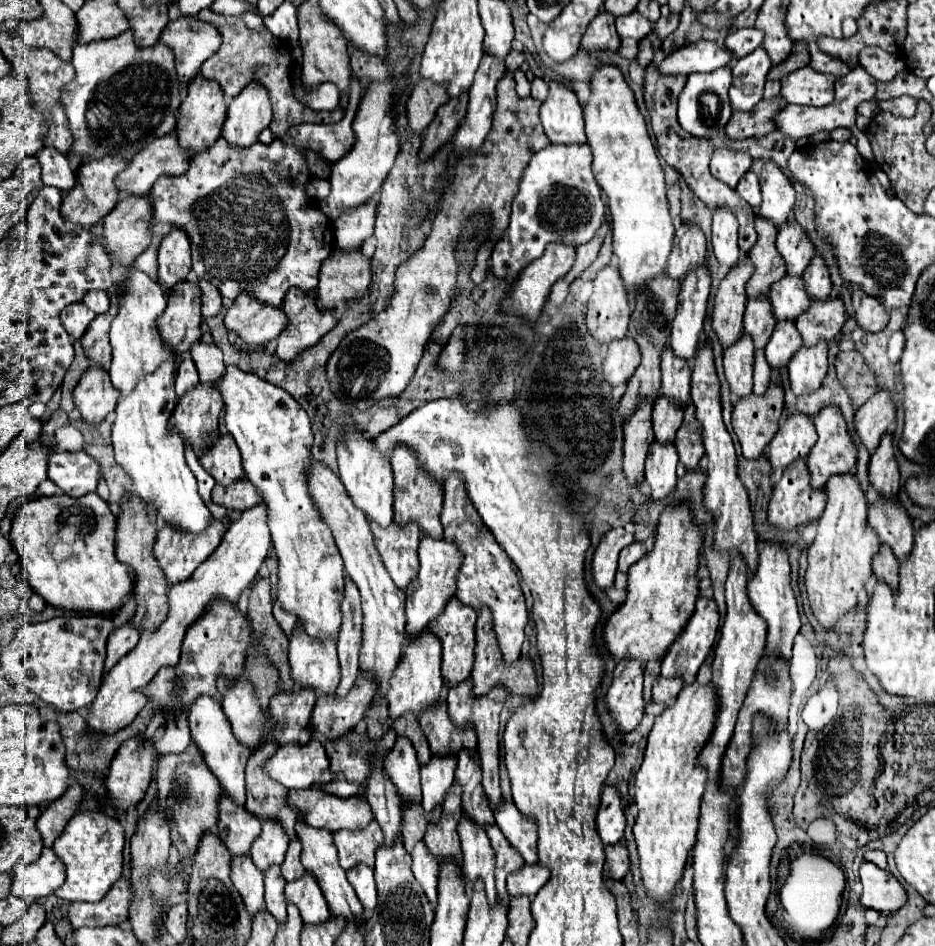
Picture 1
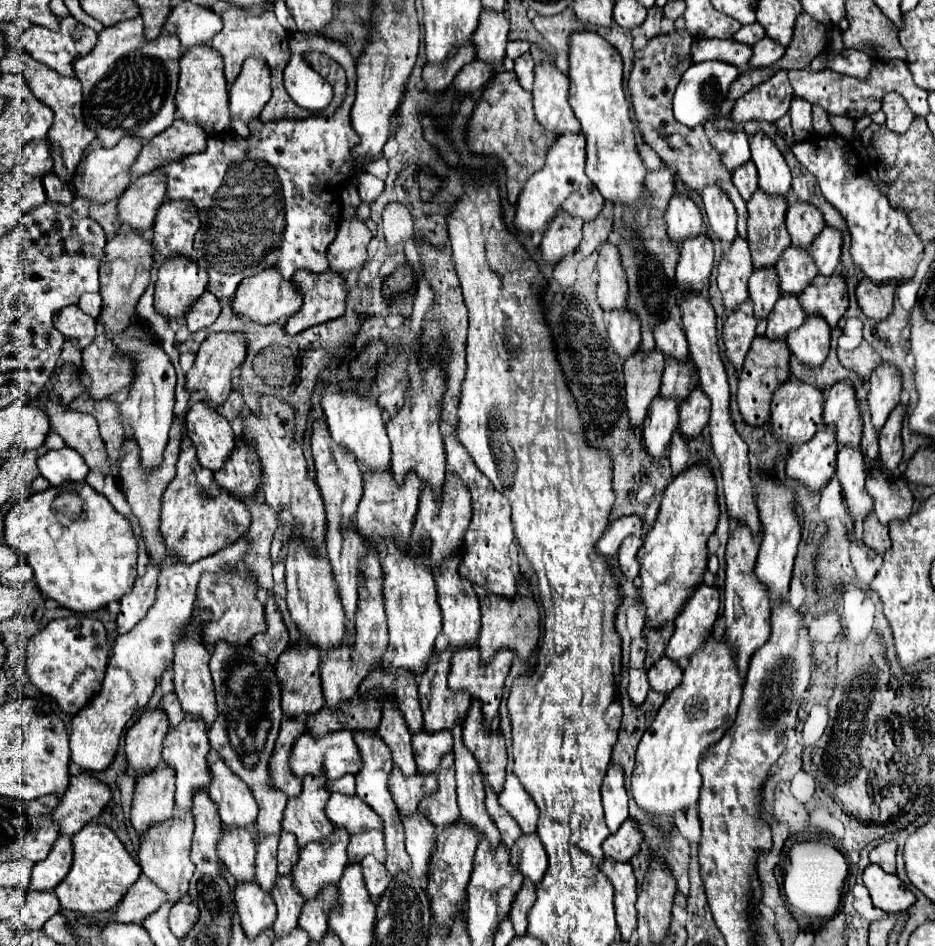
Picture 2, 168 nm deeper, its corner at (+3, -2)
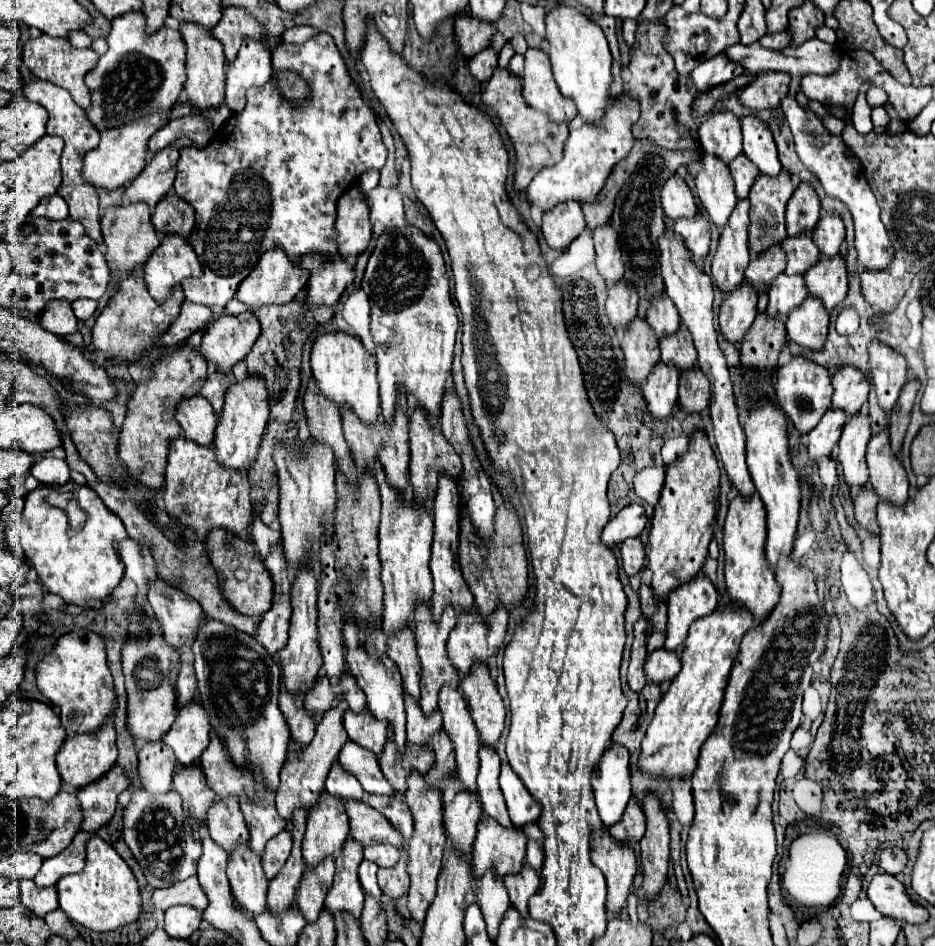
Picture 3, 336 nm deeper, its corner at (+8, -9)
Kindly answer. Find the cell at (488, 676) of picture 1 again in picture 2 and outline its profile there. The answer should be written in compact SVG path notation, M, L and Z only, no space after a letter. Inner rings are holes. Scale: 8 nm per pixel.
M521 577L521 589L519 595L515 595L513 601L499 599L495 595L487 595L483 587L475 587L479 603L481 603L481 635L479 635L479 653L481 653L481 663L489 663L493 655L499 649L511 649L519 659L527 661L537 645L539 639L539 609L531 597L527 581Z

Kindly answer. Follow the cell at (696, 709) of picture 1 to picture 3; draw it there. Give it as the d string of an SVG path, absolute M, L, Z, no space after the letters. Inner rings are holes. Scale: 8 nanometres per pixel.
M738 602L716 608L708 616L692 622L682 650L682 670L674 676L668 692L664 692L662 700L658 702L654 718L642 740L642 772L654 778L692 776L700 748L716 728L730 670L734 666L734 660L738 658L740 640L752 626L754 618L750 610L746 610Z

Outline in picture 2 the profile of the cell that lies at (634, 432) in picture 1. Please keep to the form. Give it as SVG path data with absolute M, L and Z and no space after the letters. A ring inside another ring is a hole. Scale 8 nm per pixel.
M657 349L651 355L643 355L643 351L637 351L635 357L625 361L623 371L627 383L627 415L635 435L639 435L649 407L659 393L663 365L665 359L657 353Z

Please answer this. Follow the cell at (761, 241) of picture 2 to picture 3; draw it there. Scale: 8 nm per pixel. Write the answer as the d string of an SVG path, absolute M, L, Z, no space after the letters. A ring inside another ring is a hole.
M782 170L778 176L766 176L766 174L758 174L758 178L754 180L754 186L750 190L750 254L752 258L770 248L774 242L784 240L786 234L786 226L784 226L784 210L786 210L786 202L790 200L794 192L794 184L790 180L790 174L786 170Z

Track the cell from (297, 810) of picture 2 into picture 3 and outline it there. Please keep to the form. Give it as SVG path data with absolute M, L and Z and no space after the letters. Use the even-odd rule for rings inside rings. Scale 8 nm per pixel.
M340 702L336 708L324 712L322 720L316 726L314 740L308 746L302 746L302 750L296 742L292 742L292 740L288 742L288 754L286 754L286 762L280 770L280 786L276 790L276 808L282 818L292 820L294 808L310 810L312 806L318 804L318 798L324 792L324 780L328 776L328 770L330 770L332 762L336 760L344 742L348 742L348 734L342 726L342 714L346 710L348 710L346 702Z

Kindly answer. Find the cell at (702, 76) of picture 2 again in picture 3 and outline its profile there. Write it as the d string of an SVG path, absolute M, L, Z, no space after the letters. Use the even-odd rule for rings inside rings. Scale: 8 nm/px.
M720 52L716 54L714 58L702 62L702 66L694 68L694 74L690 76L692 84L696 86L696 92L706 92L710 90L712 86L718 86L718 84L726 84L730 82L732 78L740 76L744 70L738 62L732 62L726 52Z

